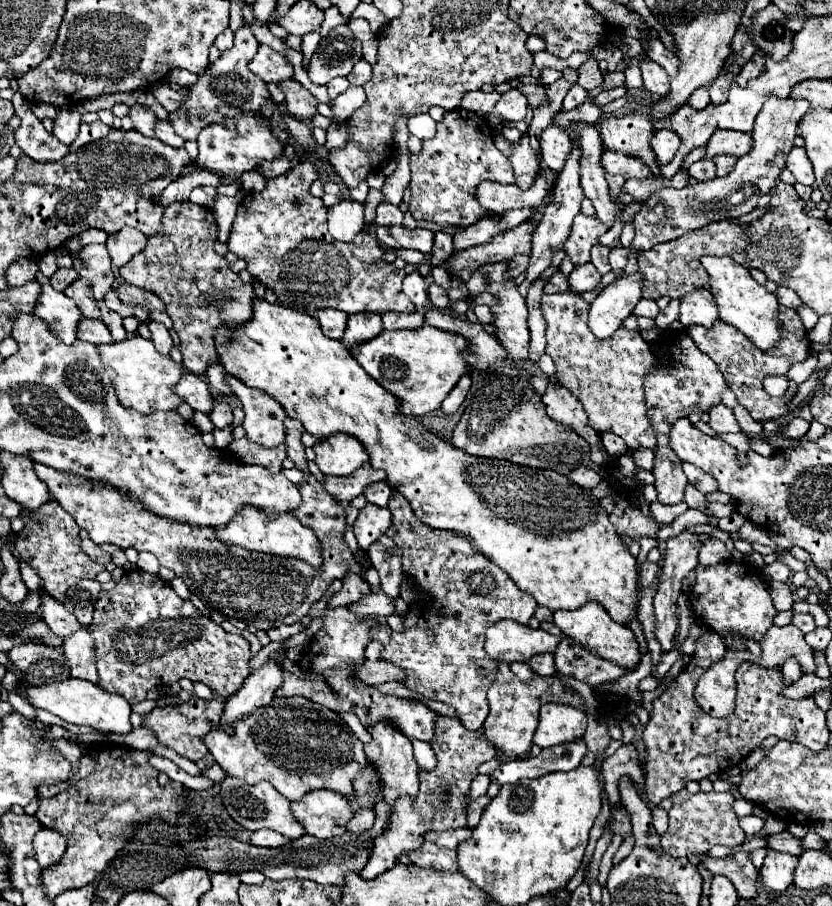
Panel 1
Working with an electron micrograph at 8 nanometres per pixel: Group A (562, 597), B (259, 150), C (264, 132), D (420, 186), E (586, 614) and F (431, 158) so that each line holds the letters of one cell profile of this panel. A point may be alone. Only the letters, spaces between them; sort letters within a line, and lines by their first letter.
A
B C
D F
E

